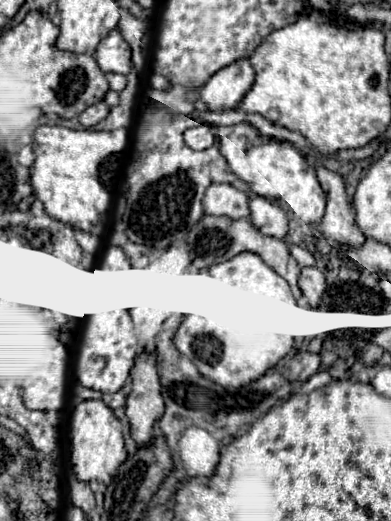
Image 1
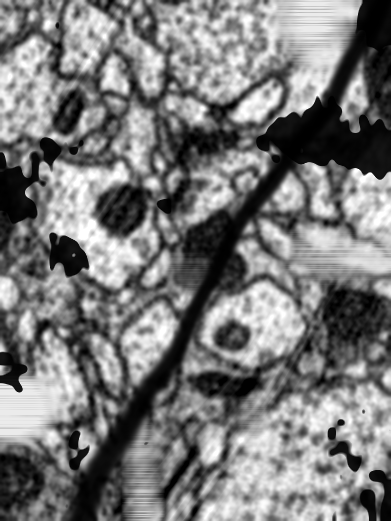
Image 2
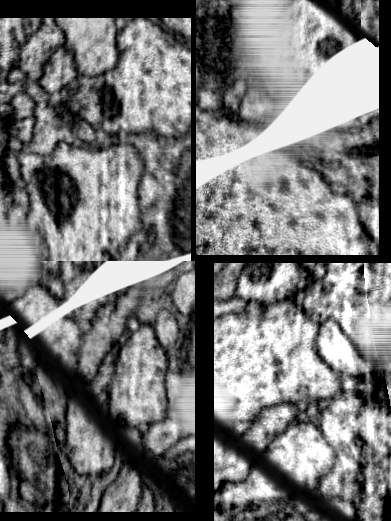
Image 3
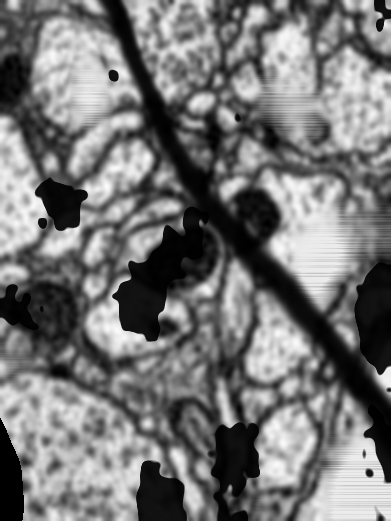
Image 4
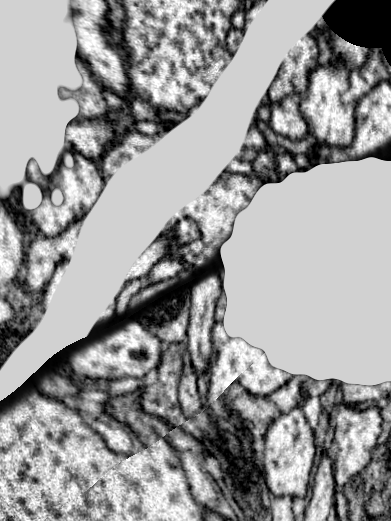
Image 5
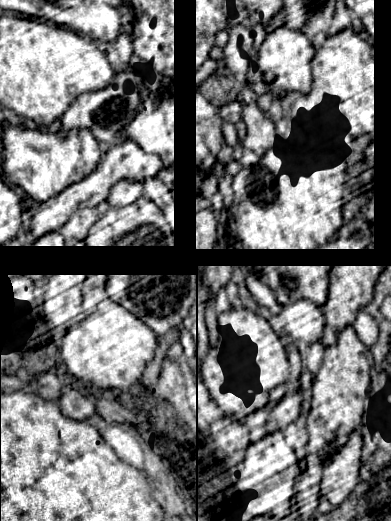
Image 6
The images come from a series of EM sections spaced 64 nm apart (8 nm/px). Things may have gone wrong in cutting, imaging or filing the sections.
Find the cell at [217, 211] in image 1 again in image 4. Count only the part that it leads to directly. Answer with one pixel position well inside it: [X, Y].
[161, 209]

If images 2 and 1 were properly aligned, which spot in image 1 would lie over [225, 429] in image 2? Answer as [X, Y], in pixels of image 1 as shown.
[216, 445]

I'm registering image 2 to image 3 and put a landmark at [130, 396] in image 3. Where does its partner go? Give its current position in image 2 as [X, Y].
[72, 399]

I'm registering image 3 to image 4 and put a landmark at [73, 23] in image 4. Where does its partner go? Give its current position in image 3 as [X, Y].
[239, 325]

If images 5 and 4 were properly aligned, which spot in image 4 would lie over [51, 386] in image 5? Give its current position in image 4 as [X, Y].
[90, 380]

